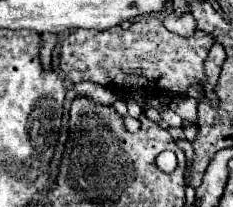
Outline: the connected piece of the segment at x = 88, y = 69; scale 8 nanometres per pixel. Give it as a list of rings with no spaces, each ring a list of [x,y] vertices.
[[[142,16],[130,28],[110,28],[104,32],[96,30],[74,30],[60,50],[60,68],[74,82],[94,82],[106,88],[130,88],[186,94],[192,84],[206,84],[204,60],[212,48],[212,36],[196,30],[192,38],[182,38],[168,32],[156,16]]]

